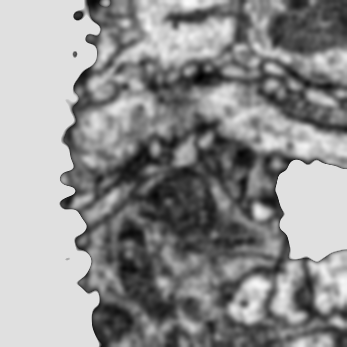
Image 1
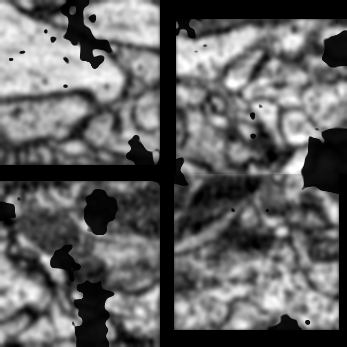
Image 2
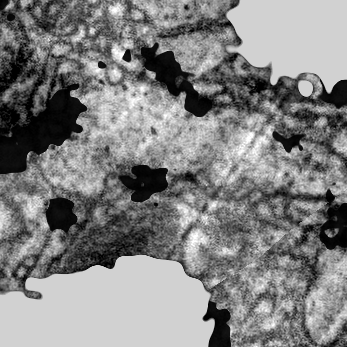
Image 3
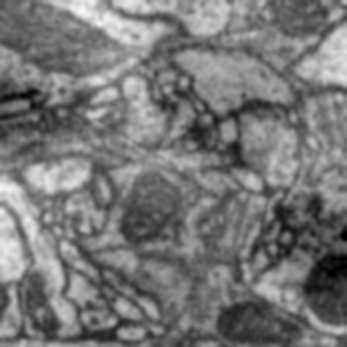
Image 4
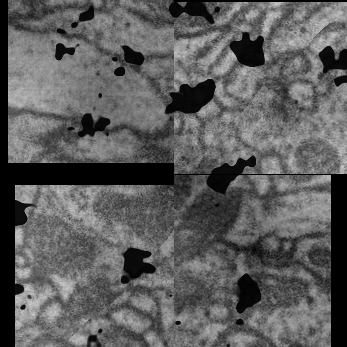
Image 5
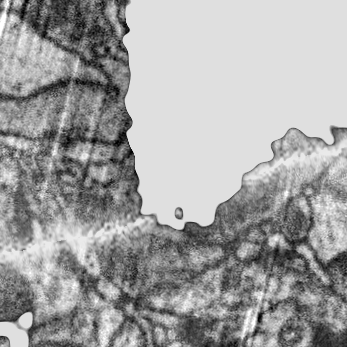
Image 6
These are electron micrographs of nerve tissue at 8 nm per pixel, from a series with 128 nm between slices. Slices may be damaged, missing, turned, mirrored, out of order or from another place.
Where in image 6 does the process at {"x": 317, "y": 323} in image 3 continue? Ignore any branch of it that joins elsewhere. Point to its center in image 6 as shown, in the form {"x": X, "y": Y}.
{"x": 340, "y": 225}

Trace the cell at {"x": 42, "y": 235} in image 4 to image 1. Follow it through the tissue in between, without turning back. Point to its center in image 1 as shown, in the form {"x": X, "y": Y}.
{"x": 290, "y": 303}

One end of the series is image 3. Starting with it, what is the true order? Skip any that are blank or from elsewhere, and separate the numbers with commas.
3, 1, 4, 6, 2, 5

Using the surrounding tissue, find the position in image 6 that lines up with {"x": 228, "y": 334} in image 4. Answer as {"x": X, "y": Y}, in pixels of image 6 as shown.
{"x": 114, "y": 339}

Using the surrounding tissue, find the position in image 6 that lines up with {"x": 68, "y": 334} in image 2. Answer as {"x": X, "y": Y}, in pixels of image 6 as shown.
{"x": 96, "y": 324}

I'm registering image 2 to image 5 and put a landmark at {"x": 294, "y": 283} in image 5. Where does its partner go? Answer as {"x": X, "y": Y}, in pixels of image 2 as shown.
{"x": 289, "y": 278}

